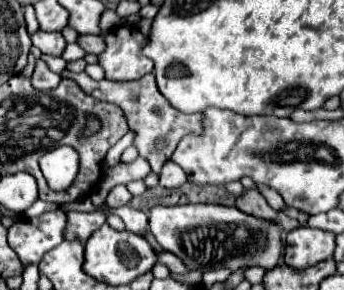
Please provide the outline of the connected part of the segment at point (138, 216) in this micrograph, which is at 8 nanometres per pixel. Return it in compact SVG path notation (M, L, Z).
M121 206L121 208L107 208L105 214L107 214L107 216L117 214L117 216L125 222L125 226L127 226L129 232L143 234L143 238L147 236L147 224L149 224L149 218L147 218L145 212L135 210L135 208L131 208L131 206Z

